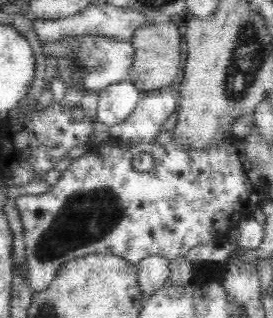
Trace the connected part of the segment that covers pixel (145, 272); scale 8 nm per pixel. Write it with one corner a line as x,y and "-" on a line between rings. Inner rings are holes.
149,256
149,258
143,258
139,262
137,268
139,288
143,293
143,298
149,298
153,296
159,288
165,287
165,284
169,282
170,271
169,262
162,256

